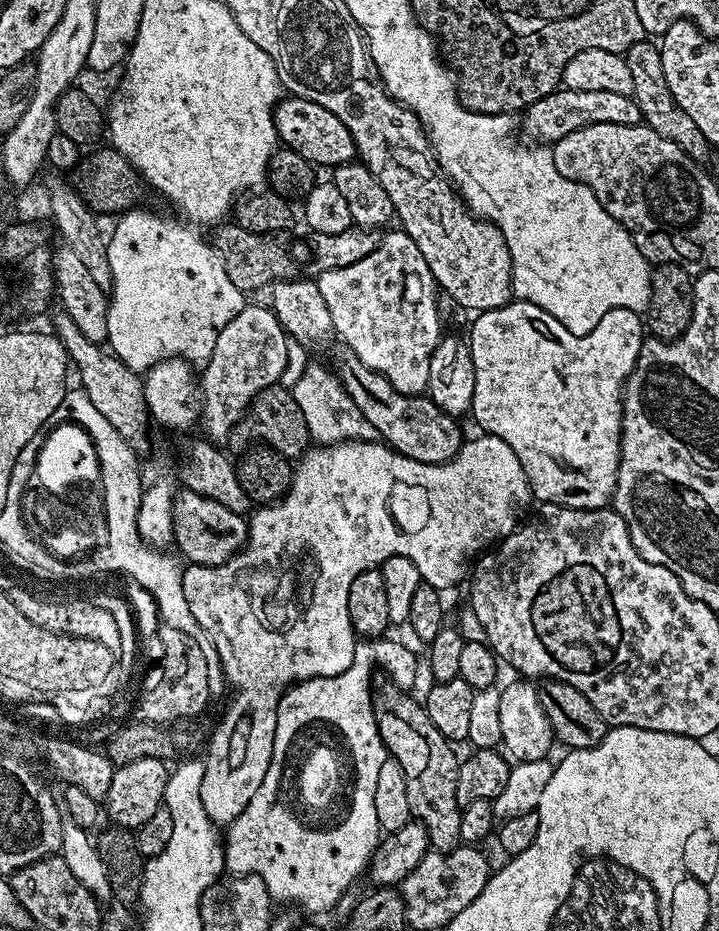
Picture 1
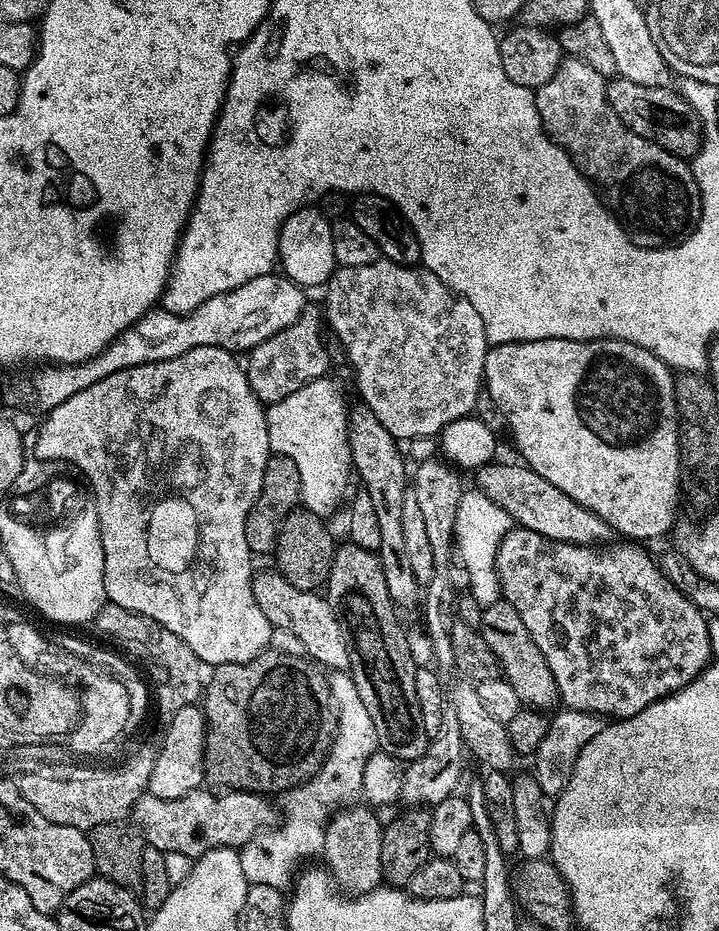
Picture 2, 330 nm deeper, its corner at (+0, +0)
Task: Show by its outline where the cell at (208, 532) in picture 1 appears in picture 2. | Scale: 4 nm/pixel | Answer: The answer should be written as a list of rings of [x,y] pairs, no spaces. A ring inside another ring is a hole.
[[[277,570],[257,571],[252,578],[252,591],[262,614],[266,614],[273,629],[294,634],[294,638],[302,642],[305,653],[317,665],[325,669],[336,668],[332,670],[348,668],[348,647],[346,638],[342,638],[342,626],[338,626],[338,618],[334,610],[319,591],[298,589]]]

